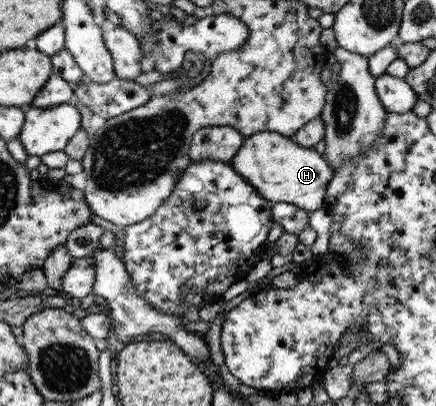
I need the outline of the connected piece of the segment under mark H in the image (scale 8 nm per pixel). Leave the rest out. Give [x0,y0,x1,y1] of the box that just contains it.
[230,131,334,212]

